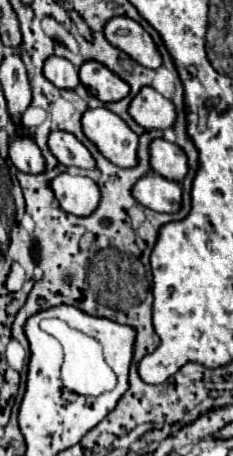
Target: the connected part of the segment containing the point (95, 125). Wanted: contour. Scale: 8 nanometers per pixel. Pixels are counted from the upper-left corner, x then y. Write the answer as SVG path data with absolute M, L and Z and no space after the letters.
M104 106L88 108L82 114L82 130L112 164L120 168L136 166L138 136L114 112L106 110Z

